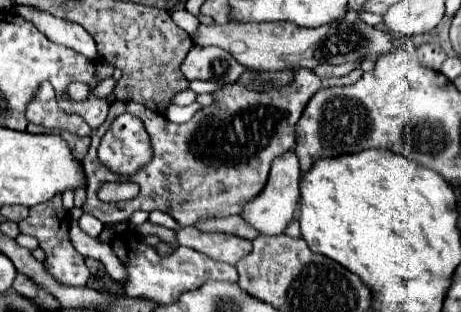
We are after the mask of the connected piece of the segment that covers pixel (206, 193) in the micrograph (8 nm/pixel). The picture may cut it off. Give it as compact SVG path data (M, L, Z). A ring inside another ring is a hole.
M246 69L246 73L232 85L224 85L222 89L214 91L214 103L208 107L202 107L194 113L194 117L188 123L174 125L164 115L140 105L140 103L122 103L116 101L110 105L110 115L98 129L92 130L88 124L78 115L66 115L58 109L54 89L48 81L40 83L38 91L34 93L32 101L26 107L26 119L30 123L68 131L77 136L88 133L92 137L92 145L88 155L82 161L86 179L88 179L88 197L82 205L84 213L92 213L102 223L124 223L130 219L130 215L138 209L142 211L164 211L172 215L178 225L188 227L194 225L200 217L226 217L240 213L240 207L244 201L250 201L260 193L260 189L266 185L270 165L276 157L284 155L286 151L294 149L294 125L300 119L306 103L310 97L322 89L322 87L334 87L334 85L350 85L360 79L362 71L354 69L348 75L342 77L320 77L312 69L294 69L294 81L280 89L264 89L254 91L250 89L252 79L258 71ZM120 113L134 113L142 119L144 127L150 131L150 137L154 143L158 143L158 155L150 161L148 167L140 169L140 173L132 177L120 177L104 169L96 157L96 147L100 143L100 137L104 135L106 127L120 115ZM286 129L288 129L288 143L286 143ZM102 181L114 181L124 183L132 181L140 185L140 195L130 201L118 201L118 203L104 203L96 197L96 191Z

